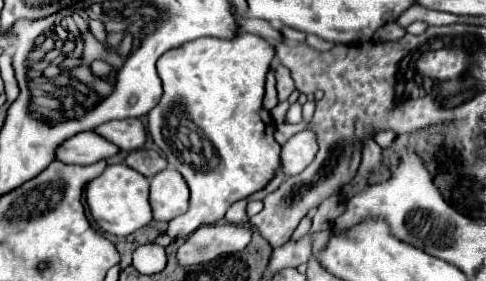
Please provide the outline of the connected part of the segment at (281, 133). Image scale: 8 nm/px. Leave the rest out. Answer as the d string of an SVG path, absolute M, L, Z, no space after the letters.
M302 121L298 125L292 125L292 123L282 123L282 125L276 125L274 138L280 145L284 145L298 131L306 129L310 125L310 121Z

